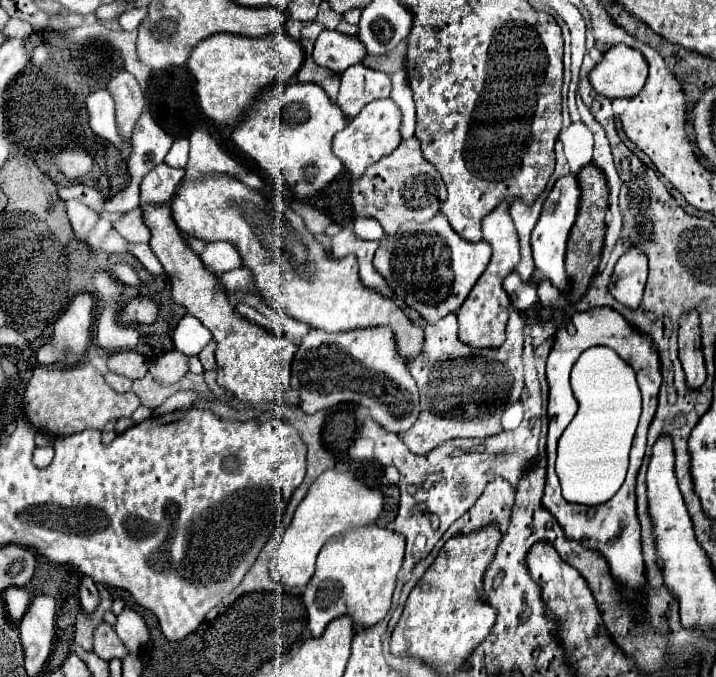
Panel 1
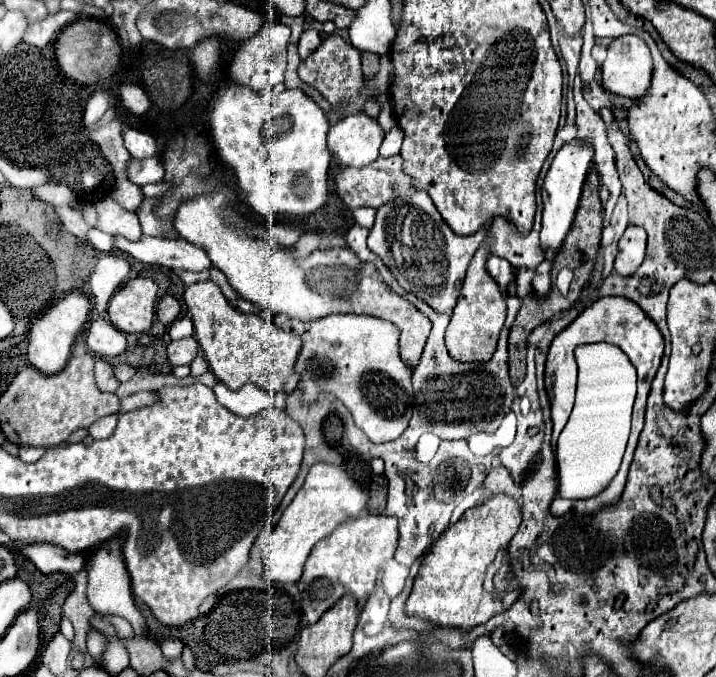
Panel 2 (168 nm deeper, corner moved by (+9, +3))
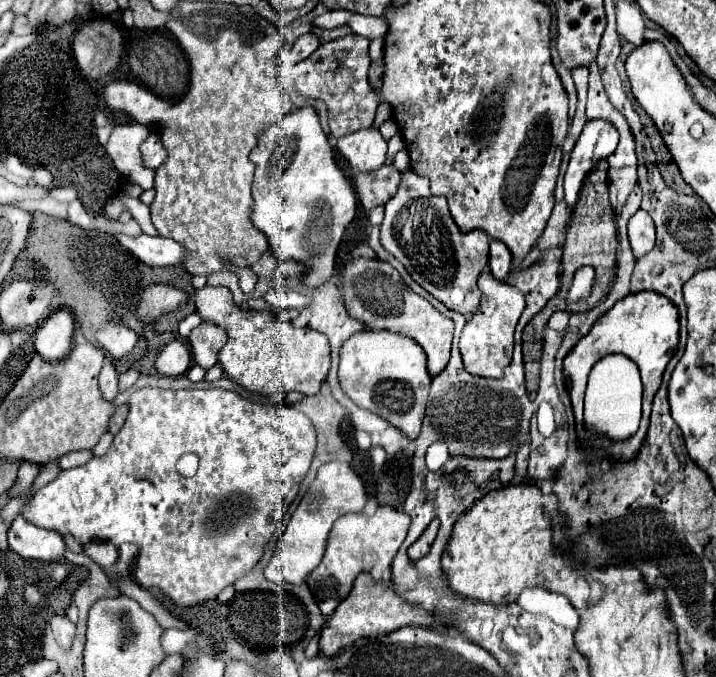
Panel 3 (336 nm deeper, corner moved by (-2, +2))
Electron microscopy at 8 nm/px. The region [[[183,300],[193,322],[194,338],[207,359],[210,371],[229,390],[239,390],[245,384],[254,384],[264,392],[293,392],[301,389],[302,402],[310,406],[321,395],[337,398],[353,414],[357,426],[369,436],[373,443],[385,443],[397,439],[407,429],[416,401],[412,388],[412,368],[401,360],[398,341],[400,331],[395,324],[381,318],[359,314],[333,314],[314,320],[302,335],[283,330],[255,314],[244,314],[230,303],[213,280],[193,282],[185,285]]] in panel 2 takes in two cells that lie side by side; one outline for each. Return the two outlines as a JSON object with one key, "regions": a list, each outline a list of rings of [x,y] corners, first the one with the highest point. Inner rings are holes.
{"regions":[[[[213,280],[193,282],[185,285],[183,300],[187,304],[188,315],[193,322],[194,338],[199,344],[200,351],[207,359],[210,371],[229,390],[239,390],[245,384],[254,384],[264,392],[277,395],[278,392],[293,392],[298,388],[300,376],[294,372],[295,361],[302,345],[302,337],[291,330],[283,330],[255,314],[244,314],[235,304],[230,303],[223,295],[223,291]]],[[[333,314],[324,316],[323,318],[319,318],[319,320],[314,320],[314,322],[311,322],[311,325],[308,325],[307,327],[308,330],[301,336],[302,345],[294,367],[294,372],[300,376],[298,388],[300,388],[302,392],[301,398],[303,404],[305,404],[305,406],[310,406],[311,404],[314,404],[314,402],[317,402],[317,399],[320,399],[321,395],[328,395],[331,396],[331,398],[339,399],[347,408],[349,408],[349,412],[353,414],[353,420],[355,420],[357,426],[369,436],[371,442],[385,443],[393,441],[401,436],[408,427],[412,412],[415,411],[416,401],[414,400],[414,391],[412,388],[412,368],[408,367],[408,364],[405,364],[404,360],[401,360],[399,354],[399,328],[395,326],[395,324],[389,323],[381,318],[359,314]]]]}

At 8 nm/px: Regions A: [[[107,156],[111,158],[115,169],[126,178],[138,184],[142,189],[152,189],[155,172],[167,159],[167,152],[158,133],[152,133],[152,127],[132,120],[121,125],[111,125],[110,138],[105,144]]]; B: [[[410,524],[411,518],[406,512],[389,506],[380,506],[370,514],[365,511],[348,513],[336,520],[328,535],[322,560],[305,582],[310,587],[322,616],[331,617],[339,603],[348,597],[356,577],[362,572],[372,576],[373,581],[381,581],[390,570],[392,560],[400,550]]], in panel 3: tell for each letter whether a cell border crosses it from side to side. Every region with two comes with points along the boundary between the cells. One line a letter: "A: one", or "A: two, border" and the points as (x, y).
A: two, border (151, 132), (140, 144), (139, 149), (141, 162), (154, 172)
B: one

